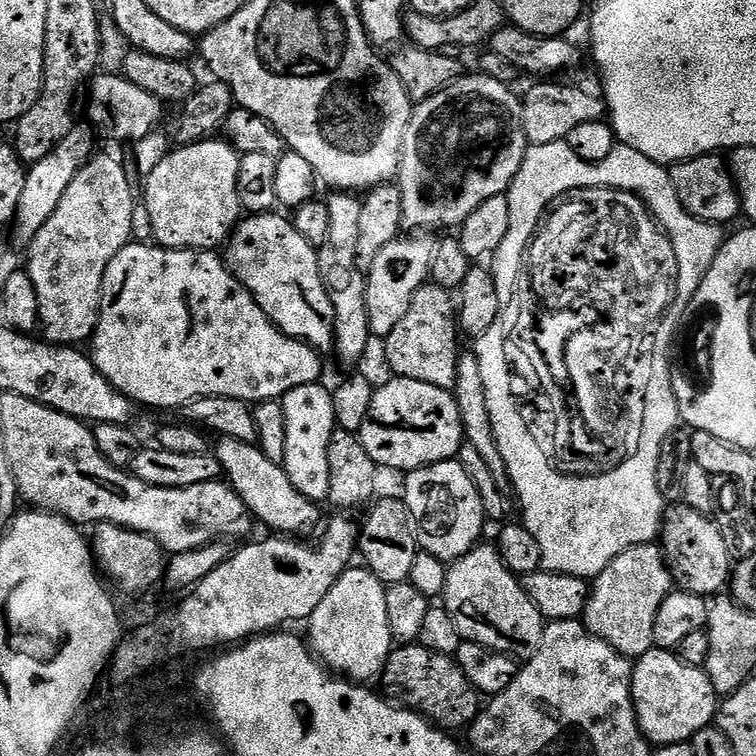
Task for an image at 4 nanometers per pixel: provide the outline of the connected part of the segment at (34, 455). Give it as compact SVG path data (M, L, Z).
M13 392L3 393L4 399L4 428L2 435L6 438L6 454L10 458L10 466L13 472L16 473L16 487L19 495L24 496L29 500L29 505L35 506L40 510L55 510L65 520L71 520L77 525L95 526L97 524L117 524L123 528L132 528L136 532L145 532L150 538L154 538L159 544L164 547L165 553L175 554L177 552L189 552L190 550L198 550L207 544L214 544L223 541L224 536L244 536L251 530L254 520L249 515L248 507L244 504L242 498L232 488L231 484L223 479L211 480L210 482L198 482L194 486L186 486L185 488L159 488L153 484L147 484L145 480L139 480L131 471L116 468L111 462L104 457L98 450L98 446L92 437L92 428L83 420L76 420L73 416L68 416L66 413L59 412L53 408L47 408L44 404L40 404L36 400L19 396Z

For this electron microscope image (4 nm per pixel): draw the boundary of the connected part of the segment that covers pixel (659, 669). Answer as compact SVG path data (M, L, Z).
M655 646L635 661L632 701L640 729L652 746L689 742L718 716L718 693L708 673L680 659L675 651Z

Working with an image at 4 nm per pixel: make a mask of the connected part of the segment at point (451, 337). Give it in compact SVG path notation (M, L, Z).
M429 282L416 291L410 310L406 310L406 318L402 318L402 322L398 322L398 326L394 326L392 333L386 337L388 364L396 376L430 382L439 388L455 389L462 353L459 339L458 308L453 293Z

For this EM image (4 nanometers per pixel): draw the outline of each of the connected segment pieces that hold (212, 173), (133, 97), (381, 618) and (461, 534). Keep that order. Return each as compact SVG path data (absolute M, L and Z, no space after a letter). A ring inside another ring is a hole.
M205 138L176 146L143 181L142 208L148 211L155 243L166 248L216 250L236 231L242 219L238 198L241 153L227 139Z
M104 70L91 77L87 85L88 116L93 129L105 132L112 140L129 140L135 142L146 138L151 132L157 131L164 120L165 101L159 100L154 94L142 90L142 86L134 86L122 74L112 70ZM108 71L108 72L104 72ZM101 75L101 76L100 76Z
M349 567L322 598L306 622L308 644L331 670L354 682L367 683L383 673L394 647L386 605L387 585L367 568Z
M453 458L411 469L407 476L402 499L416 520L419 547L445 562L461 560L471 548L481 543L480 535L486 523L483 500L471 474L459 459Z

